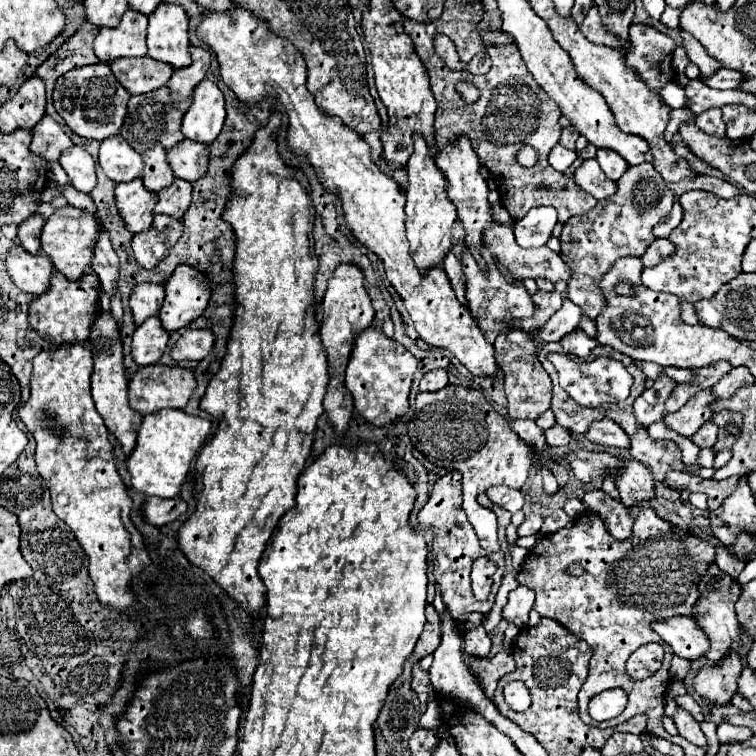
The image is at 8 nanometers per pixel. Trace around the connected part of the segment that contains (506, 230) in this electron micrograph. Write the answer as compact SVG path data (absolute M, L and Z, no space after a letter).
M495 221L491 227L487 227L487 231L483 231L483 239L485 239L485 245L489 247L489 251L497 257L497 261L499 261L499 269L503 271L503 275L507 277L507 279L511 279L511 281L515 281L515 279L519 279L519 281L523 281L523 279L537 279L537 277L545 277L545 279L549 279L549 281L553 281L553 283L557 283L557 281L569 281L571 279L571 271L567 269L567 265L563 263L563 259L557 255L557 253L553 253L549 247L539 247L539 249L523 249L523 247L519 247L517 243L515 243L515 237L513 237L513 233L511 233L511 229L513 229L513 225L515 223L499 223L499 221Z

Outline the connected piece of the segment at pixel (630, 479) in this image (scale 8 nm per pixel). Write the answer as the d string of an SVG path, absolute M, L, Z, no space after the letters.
M621 459L621 463L623 469L621 473L613 475L613 479L625 507L633 509L633 507L641 507L645 501L651 501L655 497L655 479L651 471L633 459L631 461Z

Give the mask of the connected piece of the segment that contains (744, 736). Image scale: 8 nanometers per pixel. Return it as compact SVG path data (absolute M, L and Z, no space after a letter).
M723 723L719 725L717 729L717 735L719 735L719 741L721 743L729 743L729 741L747 741L753 737L753 733L747 729L747 727L735 727L735 725L729 725L729 723Z

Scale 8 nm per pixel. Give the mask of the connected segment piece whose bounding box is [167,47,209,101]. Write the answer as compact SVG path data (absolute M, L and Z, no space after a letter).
M191 47L189 49L193 63L189 67L177 69L171 77L171 81L167 83L167 87L171 89L171 99L175 101L183 101L187 99L193 89L205 79L207 69L209 69L209 51L203 47Z

